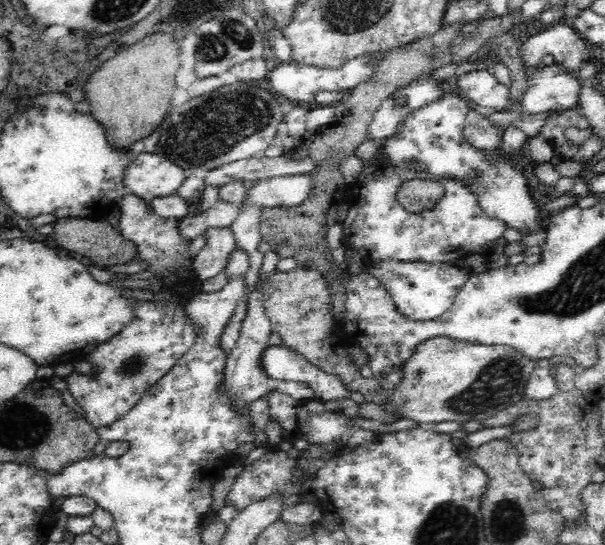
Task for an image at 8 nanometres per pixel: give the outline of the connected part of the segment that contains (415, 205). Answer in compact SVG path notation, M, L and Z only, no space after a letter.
M413 179L403 183L397 191L397 201L408 211L414 214L431 211L439 205L445 197L445 188L437 179Z

